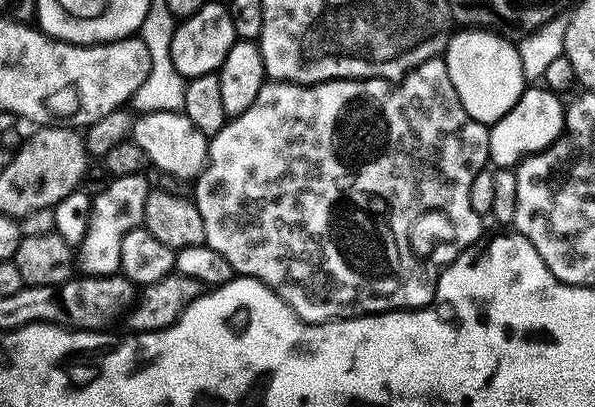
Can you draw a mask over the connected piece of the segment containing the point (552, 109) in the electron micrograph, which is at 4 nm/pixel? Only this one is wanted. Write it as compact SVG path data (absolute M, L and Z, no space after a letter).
M530 85L516 101L508 113L499 120L489 124L488 153L490 163L495 168L517 168L522 160L537 151L542 151L562 132L565 117L564 103L555 92L549 91L545 85Z

